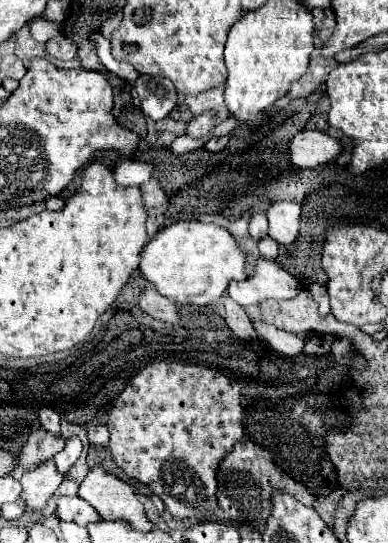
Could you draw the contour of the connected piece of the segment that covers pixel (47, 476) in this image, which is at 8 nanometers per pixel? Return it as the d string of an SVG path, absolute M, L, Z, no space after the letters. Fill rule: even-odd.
M53 461L41 463L37 469L25 471L21 477L21 499L25 501L27 513L41 513L47 501L55 495L63 481L63 475L55 469Z

